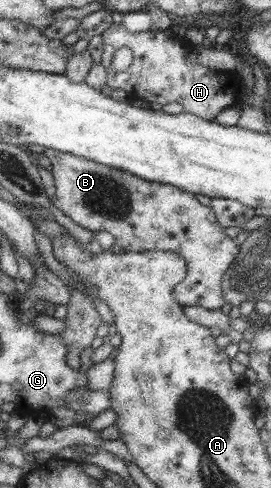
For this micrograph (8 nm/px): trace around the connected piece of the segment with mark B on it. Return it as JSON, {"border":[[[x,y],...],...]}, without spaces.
{"border":[[[45,149],[43,154],[48,157],[52,166],[51,174],[55,192],[52,194],[51,202],[64,215],[88,231],[106,231],[114,237],[114,243],[122,247],[122,251],[160,250],[174,252],[183,257],[187,261],[187,275],[182,284],[174,287],[175,300],[182,307],[198,305],[208,310],[226,309],[222,292],[223,275],[234,261],[238,247],[232,239],[224,237],[215,213],[212,213],[208,206],[200,204],[194,194],[188,193],[187,190],[176,189],[172,185],[146,181],[123,169],[98,164],[83,157],[76,157],[71,153]]]}

